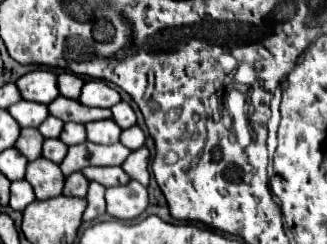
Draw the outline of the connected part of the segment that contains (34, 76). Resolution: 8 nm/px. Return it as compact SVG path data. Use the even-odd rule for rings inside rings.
M34 70L18 78L18 90L22 92L24 100L34 100L40 104L50 104L60 96L56 90L56 74L50 70Z

